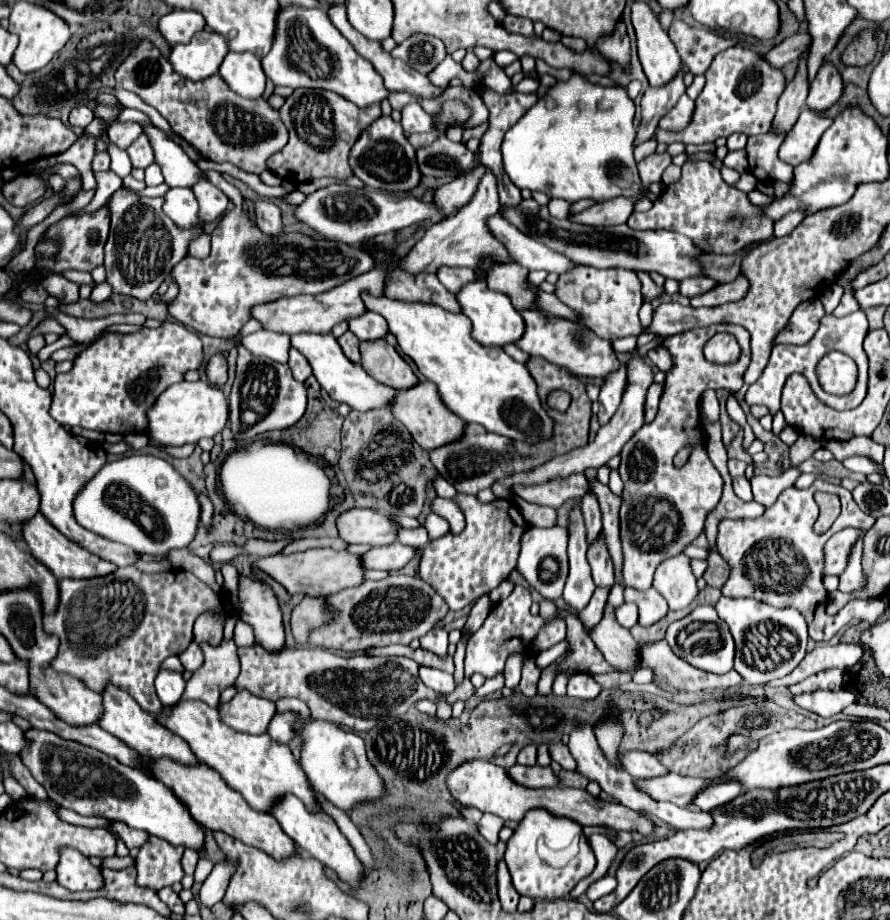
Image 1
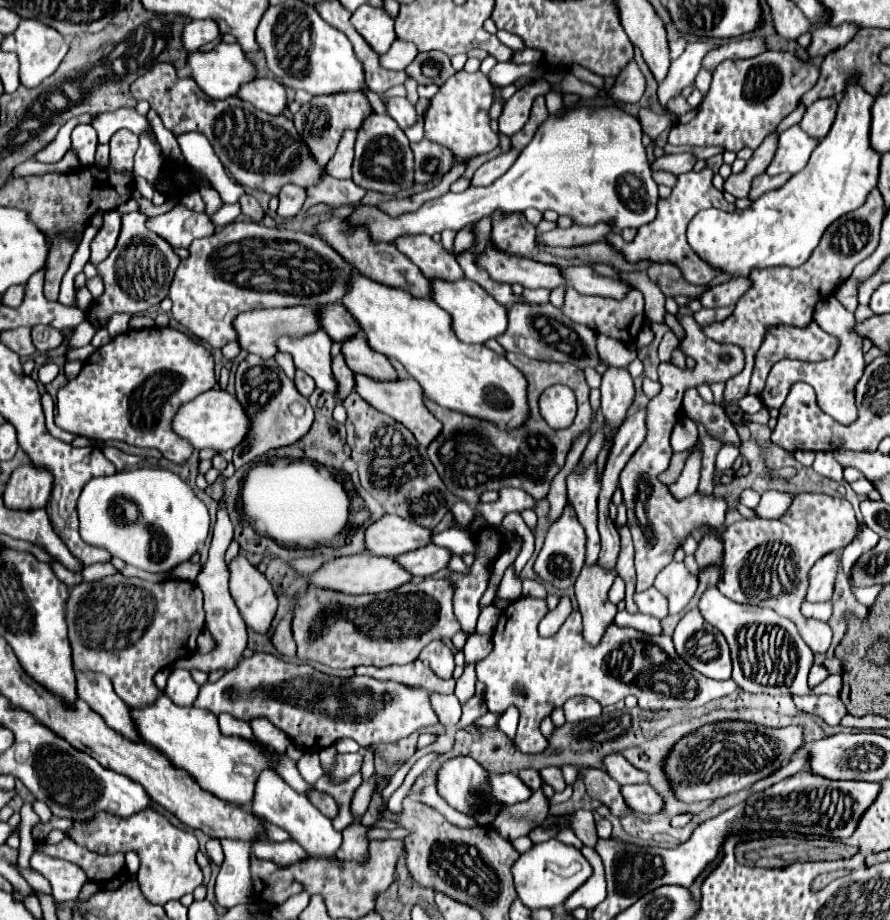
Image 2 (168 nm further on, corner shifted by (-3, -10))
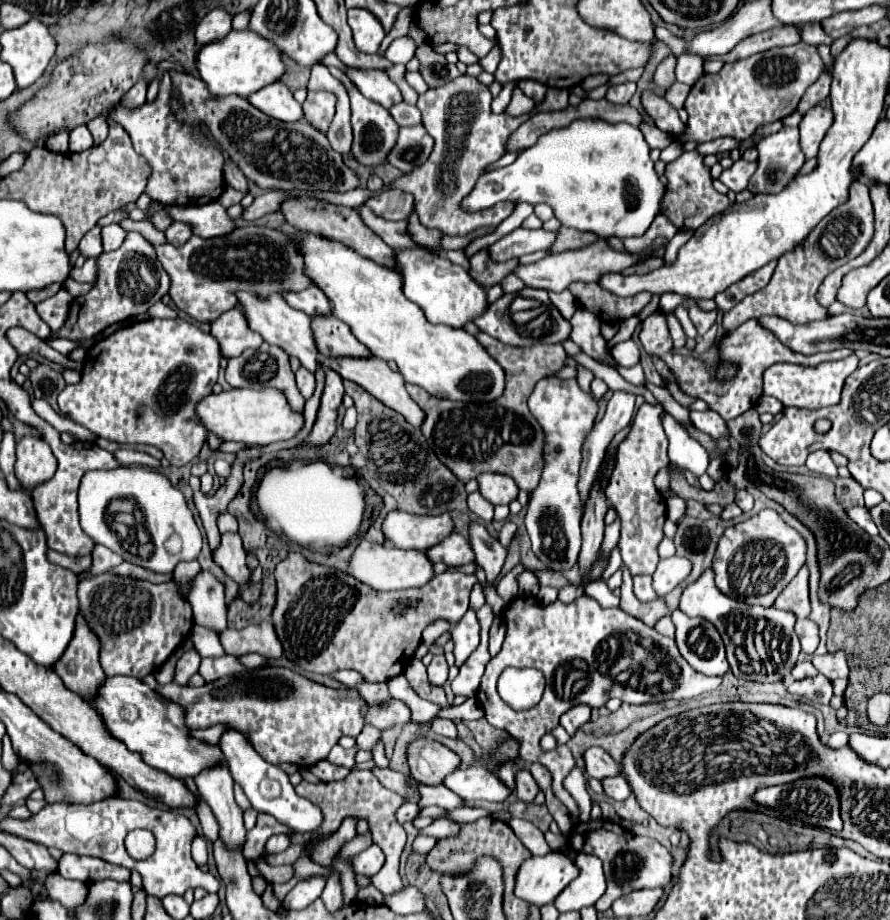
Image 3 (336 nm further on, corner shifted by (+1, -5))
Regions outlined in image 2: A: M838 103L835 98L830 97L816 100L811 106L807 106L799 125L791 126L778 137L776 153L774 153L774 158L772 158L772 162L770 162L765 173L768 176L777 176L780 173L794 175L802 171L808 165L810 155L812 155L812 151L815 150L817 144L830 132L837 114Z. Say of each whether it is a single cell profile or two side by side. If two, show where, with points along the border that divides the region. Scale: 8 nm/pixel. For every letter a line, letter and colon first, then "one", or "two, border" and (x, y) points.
A: two, border (799, 124), (808, 134), (818, 142)

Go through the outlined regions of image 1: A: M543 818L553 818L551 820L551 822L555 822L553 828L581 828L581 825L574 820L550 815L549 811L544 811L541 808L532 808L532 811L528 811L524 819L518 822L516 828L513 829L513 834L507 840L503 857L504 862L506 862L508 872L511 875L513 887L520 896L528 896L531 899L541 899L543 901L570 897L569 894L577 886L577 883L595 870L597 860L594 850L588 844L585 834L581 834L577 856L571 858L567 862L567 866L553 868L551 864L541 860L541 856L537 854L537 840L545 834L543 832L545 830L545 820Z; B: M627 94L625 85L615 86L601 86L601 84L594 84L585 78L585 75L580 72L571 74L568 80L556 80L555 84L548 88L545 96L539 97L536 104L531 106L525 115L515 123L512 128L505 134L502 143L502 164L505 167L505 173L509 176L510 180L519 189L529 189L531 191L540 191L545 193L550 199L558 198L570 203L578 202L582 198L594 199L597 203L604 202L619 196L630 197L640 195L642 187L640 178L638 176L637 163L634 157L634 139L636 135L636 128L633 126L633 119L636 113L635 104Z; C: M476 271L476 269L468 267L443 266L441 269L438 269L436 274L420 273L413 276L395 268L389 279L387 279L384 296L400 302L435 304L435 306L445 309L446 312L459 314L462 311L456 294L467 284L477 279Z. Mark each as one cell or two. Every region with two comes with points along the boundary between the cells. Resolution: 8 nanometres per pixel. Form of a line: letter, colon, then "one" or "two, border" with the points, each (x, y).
A: one
B: one
C: two, border (436, 274), (436, 277), (455, 295)

